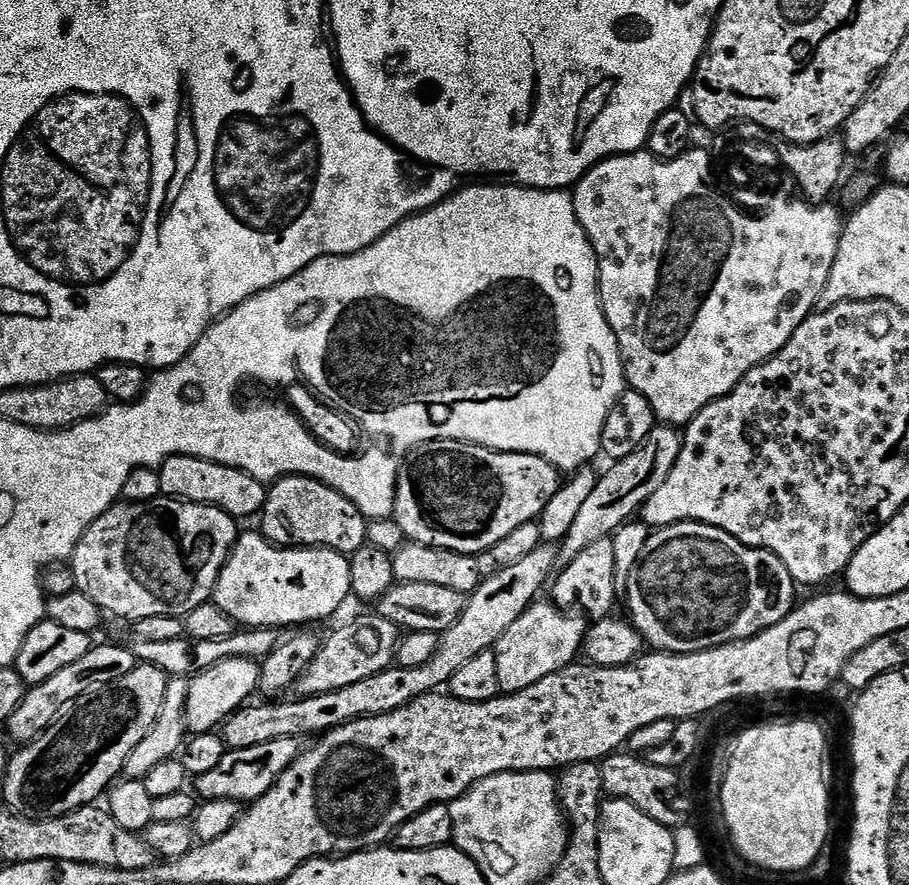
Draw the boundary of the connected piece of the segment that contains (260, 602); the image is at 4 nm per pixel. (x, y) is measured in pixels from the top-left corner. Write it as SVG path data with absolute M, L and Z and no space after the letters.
M253 530L239 537L235 548L232 549L228 560L224 564L224 569L220 571L220 577L216 583L216 591L214 593L214 602L218 606L222 606L226 610L226 614L230 614L230 618L235 620L237 625L249 628L274 628L277 630L285 630L291 624L300 624L296 626L312 626L315 620L324 620L327 616L332 616L344 604L344 599L349 599L352 587L350 586L350 560L341 552L335 552L329 548L278 548L275 544L271 544L264 539L259 531Z

